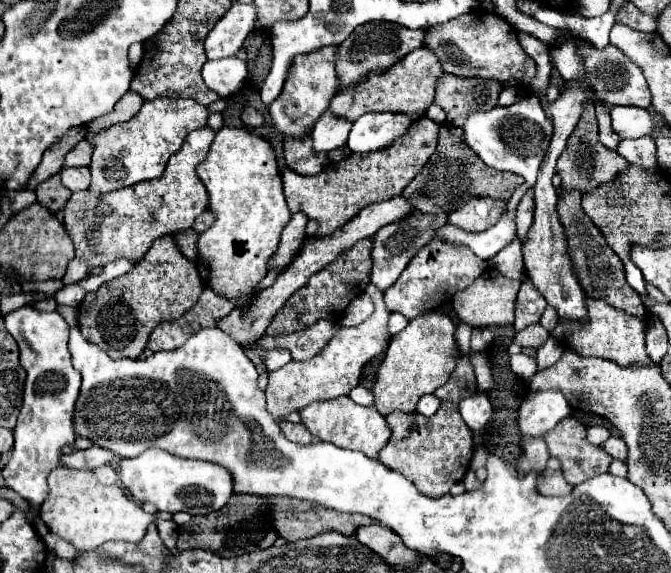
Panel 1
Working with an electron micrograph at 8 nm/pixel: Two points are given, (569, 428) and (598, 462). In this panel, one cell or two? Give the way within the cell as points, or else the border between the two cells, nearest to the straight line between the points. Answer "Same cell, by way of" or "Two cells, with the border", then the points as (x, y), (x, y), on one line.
Same cell, by way of (580, 443)

